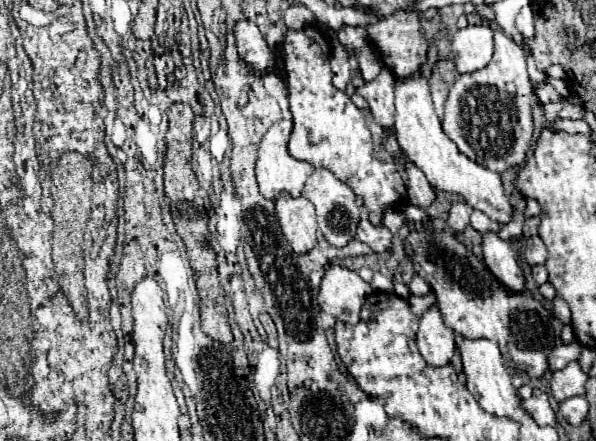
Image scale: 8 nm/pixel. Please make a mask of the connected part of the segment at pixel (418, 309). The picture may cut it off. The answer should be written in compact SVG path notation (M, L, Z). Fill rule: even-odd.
M430 292L430 294L428 294L428 296L424 296L424 298L410 296L410 298L408 298L408 302L410 302L410 306L412 306L412 312L414 312L416 316L420 316L420 314L424 314L424 310L426 310L428 306L432 306L432 304L434 304L434 294Z

